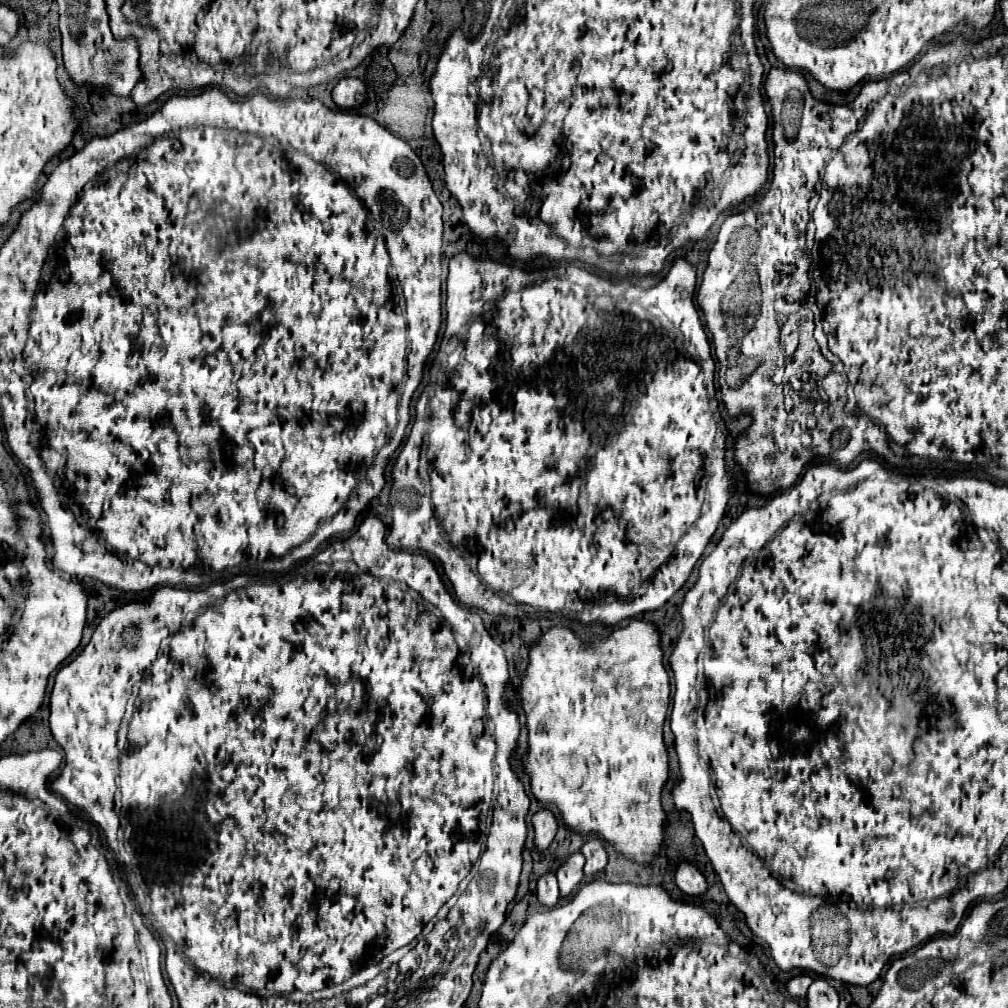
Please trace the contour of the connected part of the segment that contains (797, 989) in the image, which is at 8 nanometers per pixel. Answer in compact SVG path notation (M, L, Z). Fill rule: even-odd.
M796 975L788 981L788 993L794 997L794 999L800 999L800 997L806 997L806 991L812 983L812 977L810 975Z

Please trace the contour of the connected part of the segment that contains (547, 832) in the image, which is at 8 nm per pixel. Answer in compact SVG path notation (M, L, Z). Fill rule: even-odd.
M540 809L538 813L532 815L532 825L534 825L534 831L536 831L536 847L540 851L548 849L548 845L552 843L554 835L556 835L556 829L558 829L556 815L548 809Z

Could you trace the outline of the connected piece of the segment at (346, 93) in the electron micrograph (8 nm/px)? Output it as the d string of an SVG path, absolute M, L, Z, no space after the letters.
M348 77L348 79L340 79L336 83L336 87L332 89L332 99L334 99L334 103L338 107L350 109L350 107L354 107L358 103L364 103L364 99L366 99L364 93L366 93L364 83L358 81L358 79Z

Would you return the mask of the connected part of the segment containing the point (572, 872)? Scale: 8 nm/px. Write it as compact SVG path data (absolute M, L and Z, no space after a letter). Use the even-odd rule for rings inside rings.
M578 851L578 853L570 855L566 859L566 863L562 863L556 869L556 877L558 877L562 897L568 897L578 887L578 883L582 881L582 877L584 877L582 867L584 867L584 855Z

